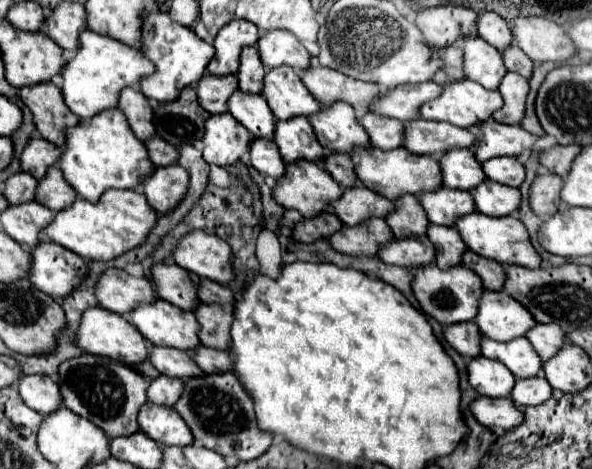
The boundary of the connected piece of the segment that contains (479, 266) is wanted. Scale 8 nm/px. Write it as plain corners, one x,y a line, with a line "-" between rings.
472,251
464,253
462,265
480,275
480,279
484,283
484,289
488,289
488,291
500,291
504,287
504,277
506,277
504,265
500,265
500,263
496,263
492,259
480,257
480,255
472,253

